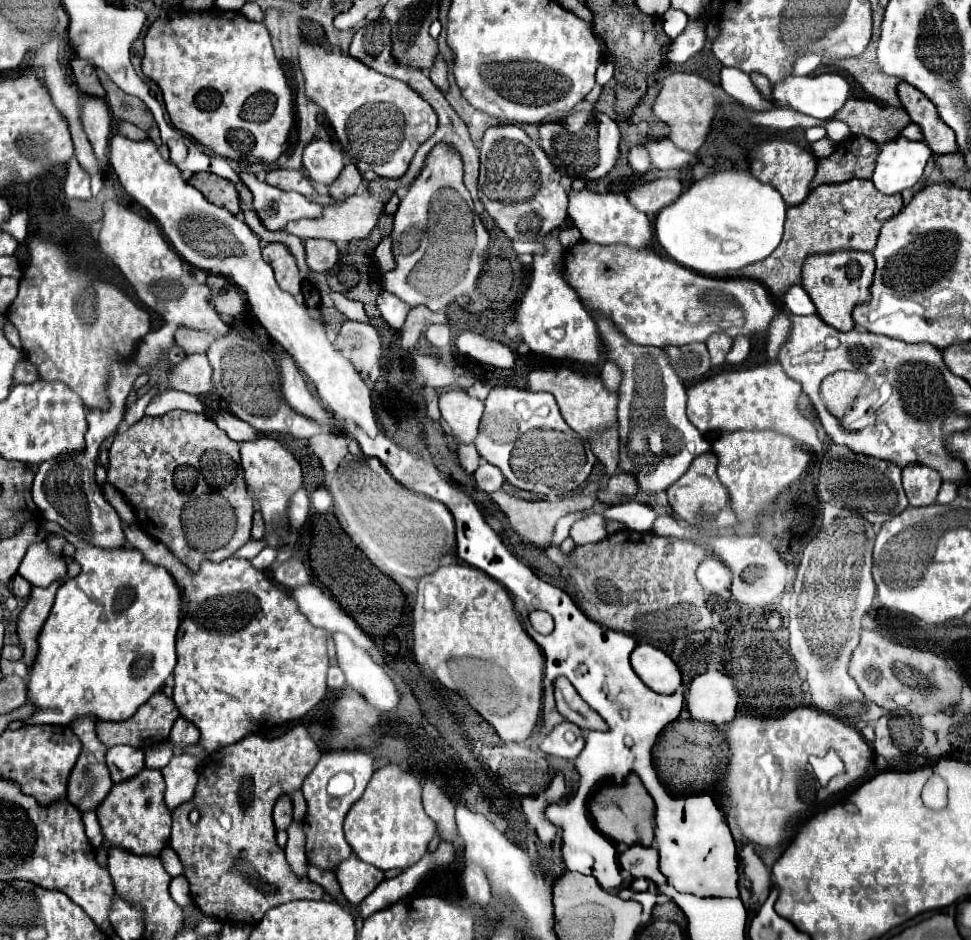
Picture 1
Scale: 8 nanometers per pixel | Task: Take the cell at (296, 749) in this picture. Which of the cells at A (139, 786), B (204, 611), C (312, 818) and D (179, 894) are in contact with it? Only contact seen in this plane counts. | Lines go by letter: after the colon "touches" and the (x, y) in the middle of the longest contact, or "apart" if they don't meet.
A: touches (171, 827)
B: touches (234, 742)
C: touches (311, 771)
D: touches (189, 887)

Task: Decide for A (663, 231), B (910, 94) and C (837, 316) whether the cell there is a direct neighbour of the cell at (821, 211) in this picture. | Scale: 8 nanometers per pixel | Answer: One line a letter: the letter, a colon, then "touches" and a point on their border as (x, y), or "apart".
A: touches (783, 231)
B: apart
C: touches (828, 252)

